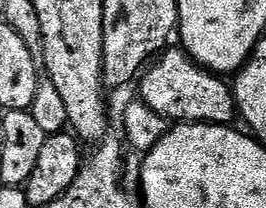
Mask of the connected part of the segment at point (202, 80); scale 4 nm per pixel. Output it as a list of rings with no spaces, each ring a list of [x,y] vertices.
[[[169,49],[146,76],[141,97],[156,114],[178,124],[231,125],[236,116],[231,85],[219,75],[197,65],[181,49]]]

